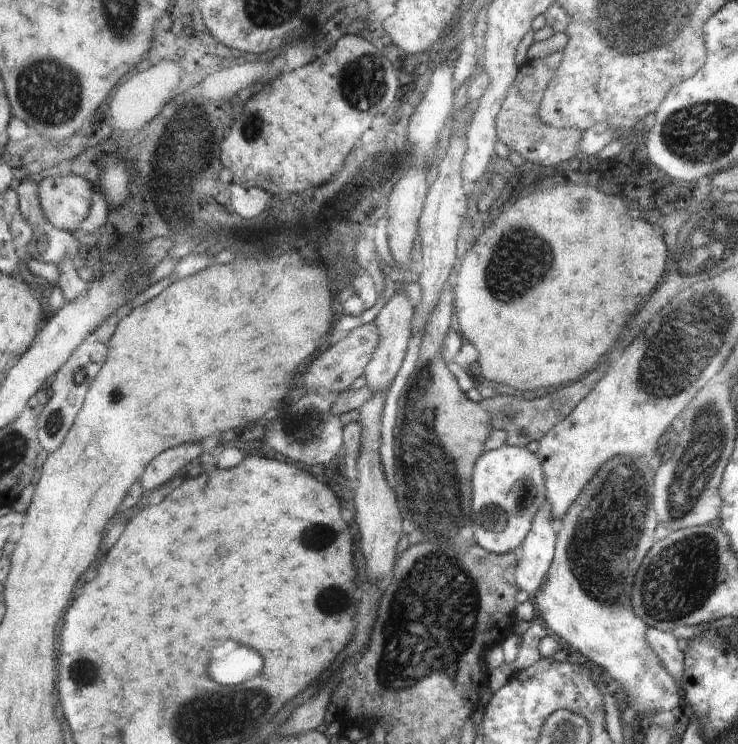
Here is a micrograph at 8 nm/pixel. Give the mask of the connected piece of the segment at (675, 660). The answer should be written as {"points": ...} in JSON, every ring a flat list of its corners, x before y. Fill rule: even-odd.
{"points":[[648,627,645,637,667,673,675,680,676,684,680,683,683,679,684,654,678,648,674,634,671,631,661,631,654,627]]}

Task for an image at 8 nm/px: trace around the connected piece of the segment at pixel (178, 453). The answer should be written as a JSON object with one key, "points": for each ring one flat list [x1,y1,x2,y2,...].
{"points":[[182,444,172,450,162,452,158,458,154,458,146,466,146,470,142,474,142,486,152,490,152,488,168,482,182,468,194,465,196,456,199,458,202,453,202,444]]}

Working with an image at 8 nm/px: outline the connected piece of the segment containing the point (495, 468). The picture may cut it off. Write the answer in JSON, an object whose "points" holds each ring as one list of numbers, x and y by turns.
{"points":[[507,445,484,451,474,463,471,478,473,539,486,552,519,551,530,532,534,515,546,504,544,471,536,454,527,447]]}

